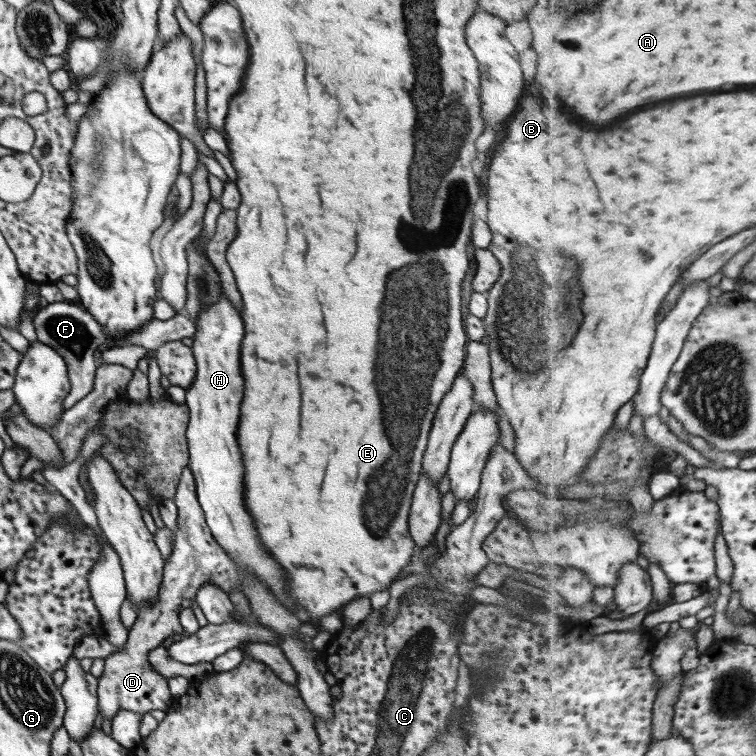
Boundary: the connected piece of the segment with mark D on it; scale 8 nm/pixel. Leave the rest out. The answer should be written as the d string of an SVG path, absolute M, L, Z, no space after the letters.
M189 468L181 472L173 498L177 509L176 531L167 563L164 563L162 579L155 600L140 604L136 619L128 630L123 650L110 654L104 660L102 675L96 678L96 697L102 720L112 718L118 710L145 713L149 710L170 710L173 699L165 683L165 677L157 674L149 665L146 652L160 646L170 634L184 634L177 620L181 600L194 597L204 582L218 586L223 592L233 588L240 591L239 570L236 564L219 546L204 521L204 514L197 502L194 480Z

